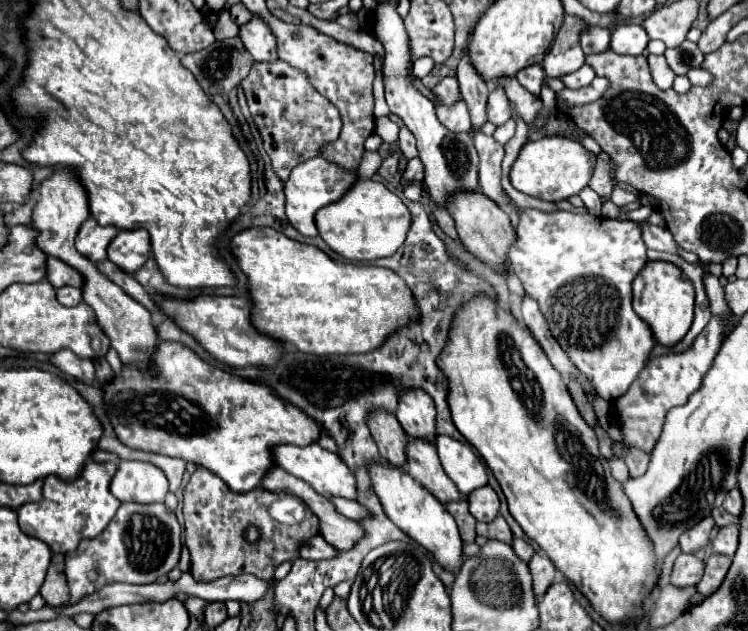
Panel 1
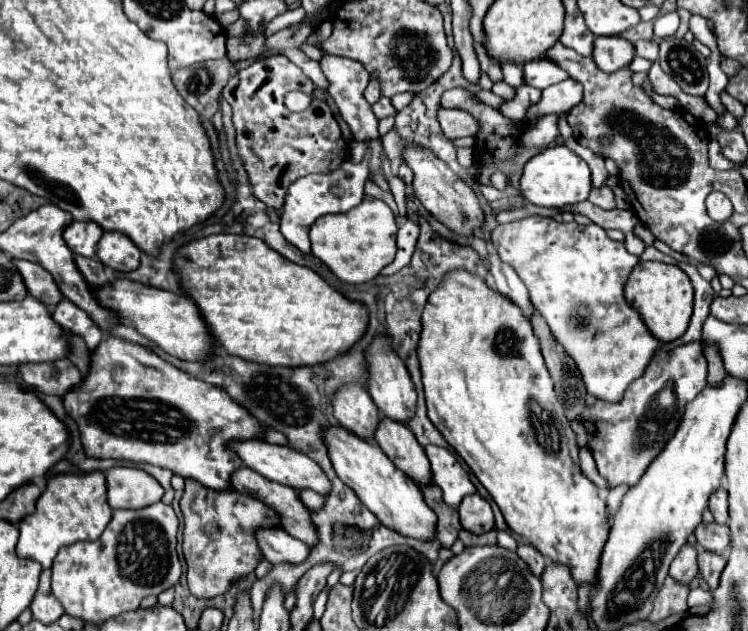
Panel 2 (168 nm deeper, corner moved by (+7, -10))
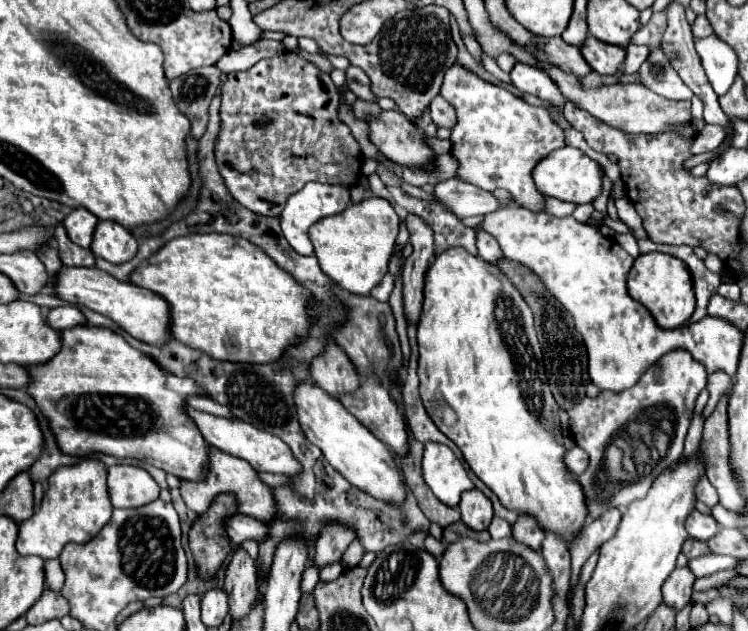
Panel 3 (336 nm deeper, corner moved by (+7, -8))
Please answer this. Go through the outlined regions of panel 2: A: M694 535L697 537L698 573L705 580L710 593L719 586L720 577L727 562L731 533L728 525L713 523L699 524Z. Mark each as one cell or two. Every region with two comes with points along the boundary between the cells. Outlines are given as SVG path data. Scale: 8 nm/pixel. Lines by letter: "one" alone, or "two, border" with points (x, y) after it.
A: two, border (699, 548), (701, 547), (709, 552), (726, 554)

